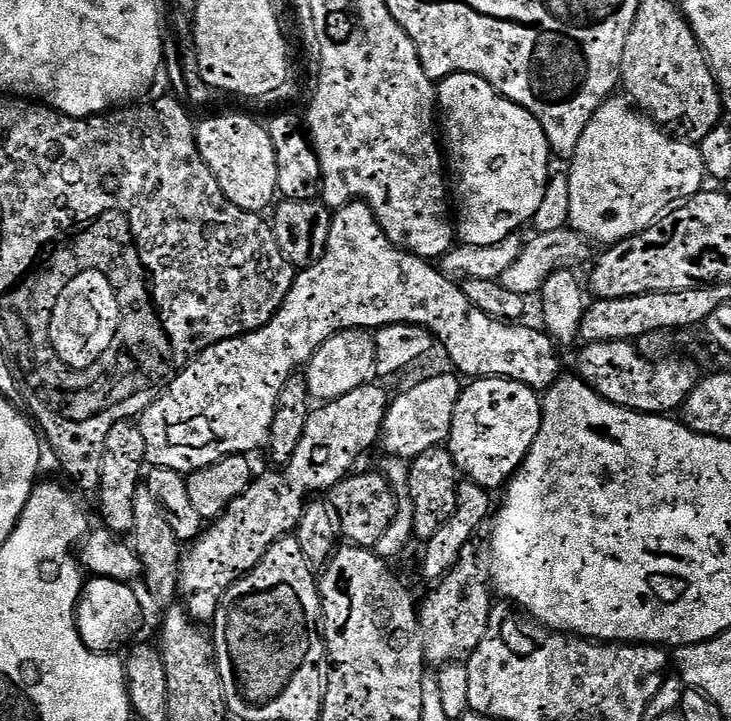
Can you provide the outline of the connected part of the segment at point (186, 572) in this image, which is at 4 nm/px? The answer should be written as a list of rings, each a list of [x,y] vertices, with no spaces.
[[[369,382],[342,398],[321,403],[317,412],[309,411],[298,450],[294,450],[292,459],[282,470],[257,475],[249,488],[187,545],[180,561],[178,592],[181,597],[184,595],[183,607],[193,620],[212,621],[222,594],[230,590],[234,581],[254,570],[274,541],[295,533],[311,492],[327,493],[357,467],[356,459],[364,448],[375,440],[377,443],[389,403],[389,393],[384,393],[376,382]]]

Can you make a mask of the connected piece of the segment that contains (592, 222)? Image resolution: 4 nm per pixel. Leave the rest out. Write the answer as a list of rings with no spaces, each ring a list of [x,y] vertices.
[[[616,99],[605,100],[590,118],[582,138],[578,138],[578,150],[570,158],[572,169],[568,172],[567,223],[573,232],[579,232],[589,242],[597,240],[600,246],[614,245],[651,228],[677,202],[687,201],[701,191],[706,179],[702,154],[695,143],[687,139],[671,140],[661,125],[649,120],[627,99]]]

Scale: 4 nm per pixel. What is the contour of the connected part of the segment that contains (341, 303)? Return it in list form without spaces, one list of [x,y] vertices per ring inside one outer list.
[[[353,202],[344,204],[340,208],[332,212],[332,221],[330,222],[330,238],[326,242],[326,250],[322,254],[322,258],[318,258],[318,262],[314,262],[308,268],[303,269],[293,279],[290,290],[286,294],[286,298],[282,302],[282,306],[272,316],[272,320],[266,326],[262,326],[256,332],[247,332],[244,336],[239,336],[233,340],[223,340],[214,346],[210,346],[206,351],[200,353],[199,356],[188,361],[171,380],[168,381],[166,387],[153,400],[152,405],[145,411],[140,413],[138,417],[138,427],[142,438],[144,439],[144,454],[149,465],[165,468],[166,470],[174,470],[181,474],[189,472],[197,472],[206,466],[210,466],[214,462],[218,462],[227,456],[243,456],[252,454],[255,448],[264,448],[268,443],[268,435],[272,429],[274,422],[274,414],[276,407],[280,401],[282,390],[287,386],[289,380],[293,379],[296,367],[307,365],[315,354],[320,345],[325,344],[328,339],[339,332],[346,332],[350,328],[358,328],[361,330],[377,330],[388,327],[391,324],[417,324],[432,332],[435,337],[435,343],[441,344],[446,348],[453,369],[457,373],[463,374],[468,378],[483,378],[485,376],[501,376],[507,380],[517,380],[526,386],[537,390],[547,390],[556,383],[561,375],[560,360],[556,357],[556,348],[552,345],[552,340],[544,332],[539,332],[536,328],[527,328],[524,322],[509,322],[507,320],[499,320],[494,317],[487,316],[482,310],[476,309],[471,304],[470,299],[466,298],[463,287],[455,279],[449,278],[440,271],[435,263],[429,262],[416,256],[412,252],[405,252],[399,248],[394,242],[390,242],[390,238],[386,238],[386,234],[382,230],[382,226],[376,220],[376,215],[369,210],[367,204],[363,202]]]

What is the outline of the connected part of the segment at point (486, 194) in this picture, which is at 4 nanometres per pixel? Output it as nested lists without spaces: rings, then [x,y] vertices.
[[[456,72],[452,76],[447,76],[439,81],[436,90],[436,102],[438,105],[438,128],[442,133],[442,152],[446,157],[446,168],[450,173],[450,200],[454,205],[454,232],[458,237],[460,244],[469,244],[470,246],[494,246],[502,242],[507,236],[519,233],[520,227],[527,220],[532,220],[536,216],[536,211],[544,204],[544,195],[548,192],[548,160],[550,161],[550,149],[548,139],[534,114],[530,114],[520,104],[515,104],[508,100],[490,86],[480,76],[475,76],[473,72]]]

